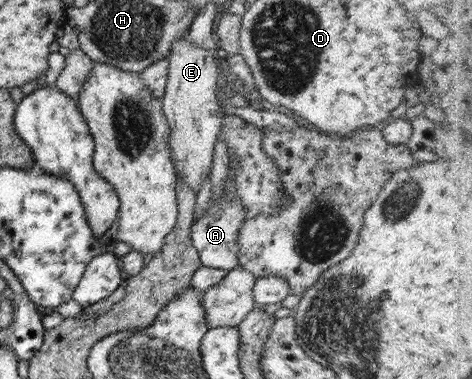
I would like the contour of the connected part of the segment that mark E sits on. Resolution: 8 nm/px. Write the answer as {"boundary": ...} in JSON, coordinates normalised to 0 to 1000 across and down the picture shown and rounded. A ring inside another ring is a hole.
{"boundary":[[[394,90],[379,98],[367,111],[360,140],[354,148],[356,158],[356,198],[343,264],[343,298],[356,327],[356,354],[352,372],[360,385],[362,438],[369,441],[373,464],[379,467],[403,499],[417,512],[422,488],[443,459],[443,443],[449,438],[449,391],[470,332],[470,309],[464,306],[464,277],[456,261],[456,224],[462,216],[462,172],[468,164],[468,142],[451,142],[445,132],[411,119]]]}

